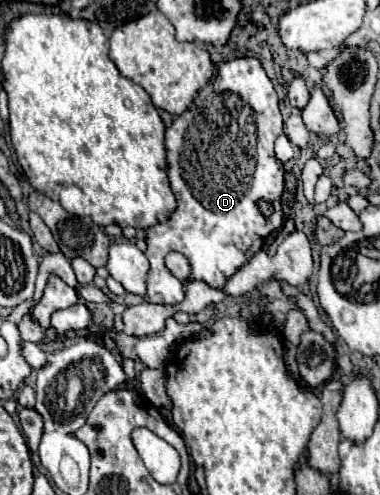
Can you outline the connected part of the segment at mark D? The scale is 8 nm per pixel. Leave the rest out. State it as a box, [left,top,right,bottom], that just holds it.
[146,59,284,305]

